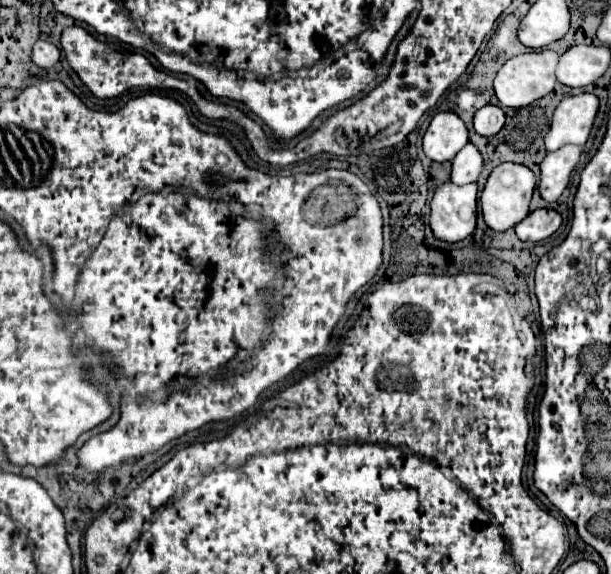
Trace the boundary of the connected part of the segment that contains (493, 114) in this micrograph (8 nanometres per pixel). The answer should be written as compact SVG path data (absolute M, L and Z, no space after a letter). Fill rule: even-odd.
M485 105L475 113L473 121L475 121L475 131L479 135L491 137L491 135L499 133L501 127L505 125L505 113L497 105Z

